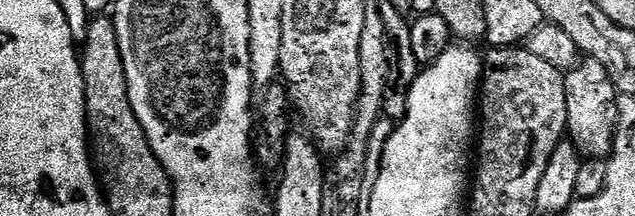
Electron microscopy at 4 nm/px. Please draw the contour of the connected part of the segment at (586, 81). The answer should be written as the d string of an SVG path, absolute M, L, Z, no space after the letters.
M582 58L565 75L567 93L567 139L585 159L605 159L613 153L613 135L617 131L619 92L607 69L599 61Z

